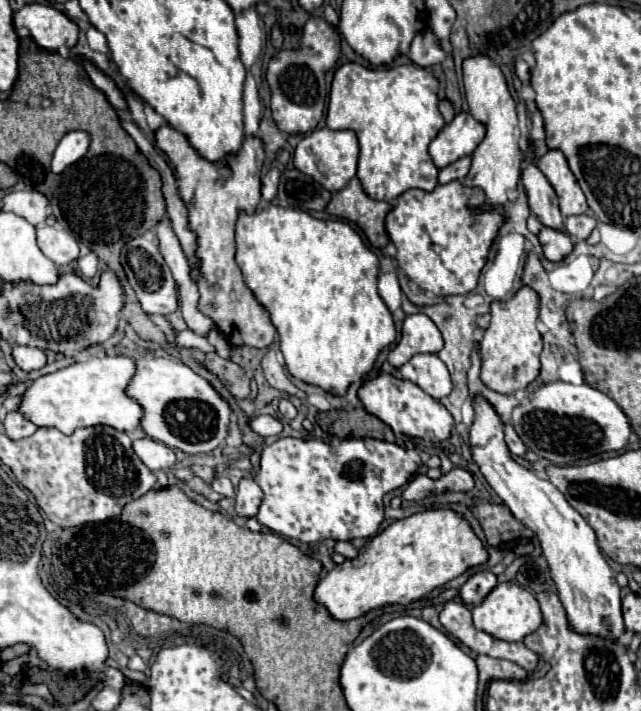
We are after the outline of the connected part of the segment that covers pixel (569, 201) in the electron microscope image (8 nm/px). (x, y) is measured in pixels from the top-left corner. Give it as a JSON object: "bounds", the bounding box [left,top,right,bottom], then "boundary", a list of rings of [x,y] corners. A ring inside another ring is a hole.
{"bounds":[536,149,588,217],"boundary":[[[558,149],[544,153],[536,161],[536,165],[544,173],[548,183],[554,187],[558,201],[560,201],[560,211],[564,217],[580,215],[580,213],[588,211],[586,197],[584,197],[582,189],[578,187],[572,171],[566,167],[566,159]]]}

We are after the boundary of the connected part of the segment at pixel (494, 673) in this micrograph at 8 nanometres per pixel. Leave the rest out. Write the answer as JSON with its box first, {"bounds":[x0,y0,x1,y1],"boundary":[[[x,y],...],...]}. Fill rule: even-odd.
{"bounds":[476,655,528,691],"boundary":[[[478,655],[476,665],[480,671],[478,691],[486,691],[488,683],[496,681],[496,679],[526,679],[528,677],[528,673],[520,665],[506,661],[506,659],[494,659],[488,655]]]}

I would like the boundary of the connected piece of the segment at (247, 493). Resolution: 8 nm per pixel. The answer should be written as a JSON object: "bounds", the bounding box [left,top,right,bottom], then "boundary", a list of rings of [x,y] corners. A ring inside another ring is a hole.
{"bounds":[234,477,262,519],"boundary":[[[244,477],[236,489],[236,497],[234,497],[236,505],[236,513],[242,519],[252,519],[258,513],[258,507],[262,503],[262,489],[258,487],[258,483],[250,477]]]}

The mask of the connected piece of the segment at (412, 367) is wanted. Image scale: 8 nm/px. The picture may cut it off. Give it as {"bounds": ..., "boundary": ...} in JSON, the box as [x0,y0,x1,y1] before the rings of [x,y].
{"bounds":[400,355,452,399],"boundary":[[[414,355],[406,365],[400,367],[400,377],[404,381],[416,383],[434,399],[442,399],[452,391],[448,367],[438,355]]]}

